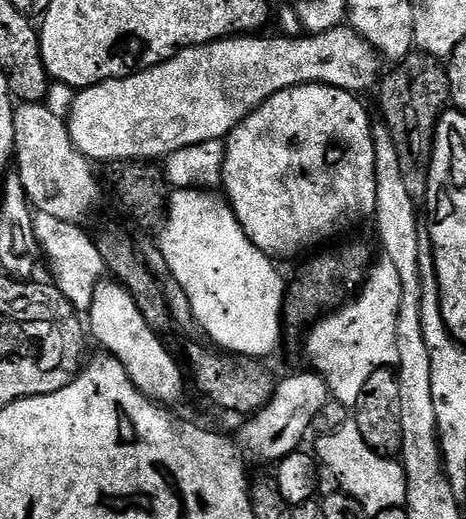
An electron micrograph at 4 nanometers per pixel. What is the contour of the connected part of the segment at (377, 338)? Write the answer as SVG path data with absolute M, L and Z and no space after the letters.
M387 257L378 258L378 262L376 259L368 267L369 275L365 278L361 295L354 302L346 301L339 308L339 316L330 313L322 317L307 335L307 341L313 345L313 351L307 356L315 356L312 369L329 383L332 401L350 408L356 407L361 389L374 372L396 367L399 360L395 328L399 304L403 300L403 284L395 264L391 264Z

